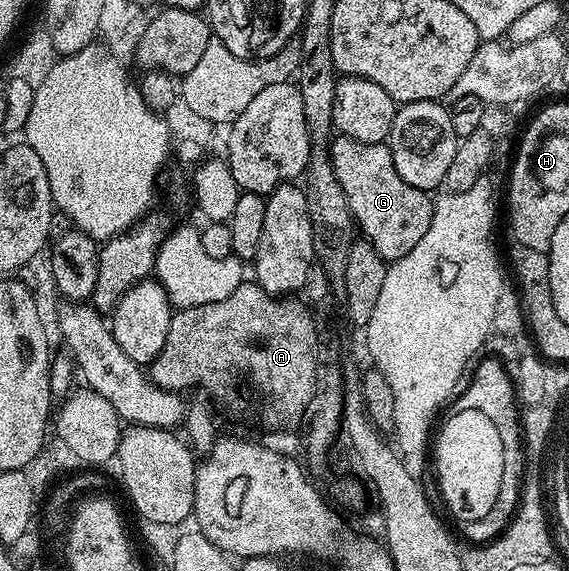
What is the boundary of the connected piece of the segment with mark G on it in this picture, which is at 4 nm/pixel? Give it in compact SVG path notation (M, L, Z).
M338 136L330 143L330 158L336 180L347 197L353 225L362 229L361 237L370 242L388 264L400 260L400 256L408 256L432 224L431 195L420 188L412 188L412 184L401 178L389 145L381 142L364 144Z

